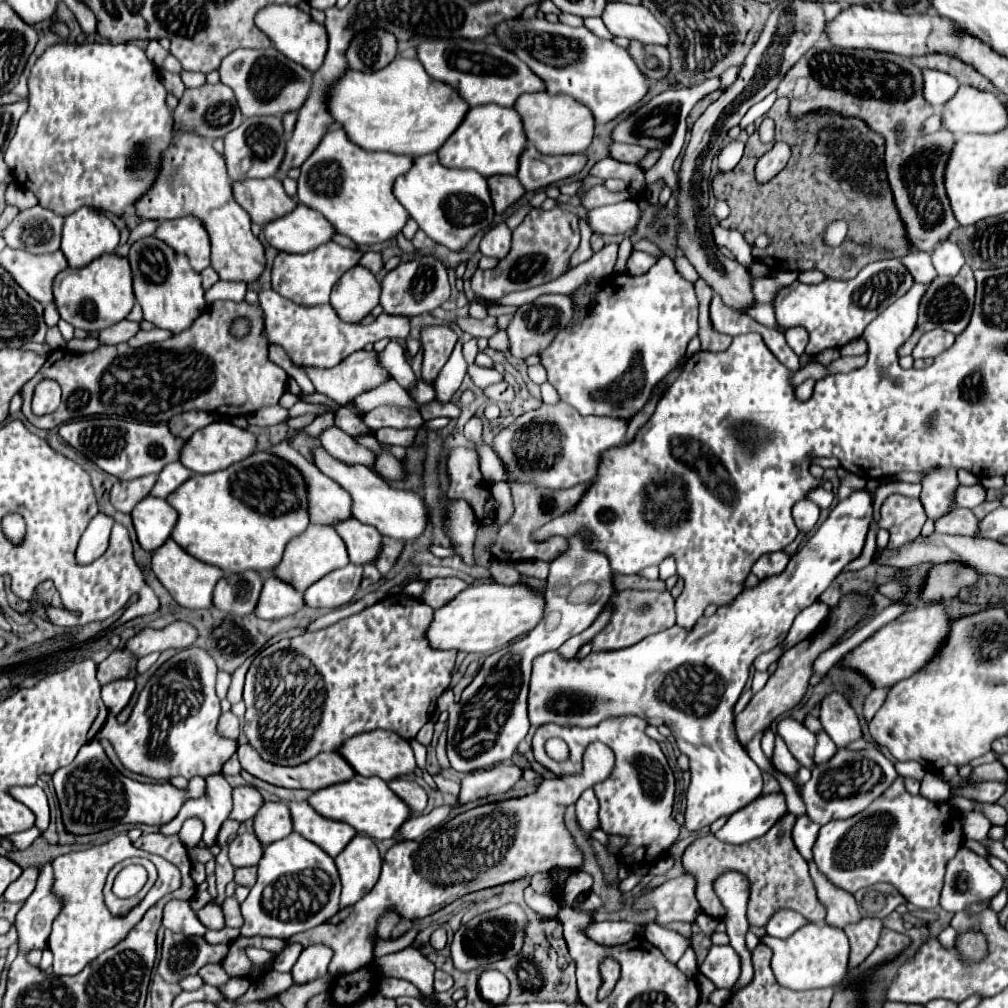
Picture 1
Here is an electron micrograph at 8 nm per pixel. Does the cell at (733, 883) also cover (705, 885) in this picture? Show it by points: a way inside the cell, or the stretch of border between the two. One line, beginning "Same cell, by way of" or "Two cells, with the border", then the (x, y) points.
Two cells, with the border (726, 912), (726, 908), (723, 906), (719, 895), (714, 891), (714, 883), (719, 876), (730, 871), (742, 874), (746, 881), (749, 881), (747, 908)

